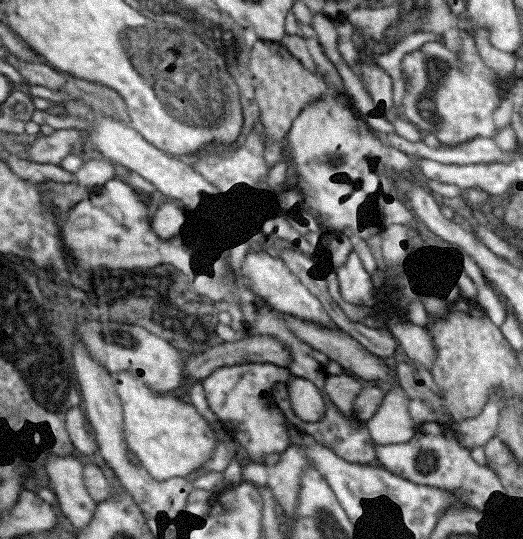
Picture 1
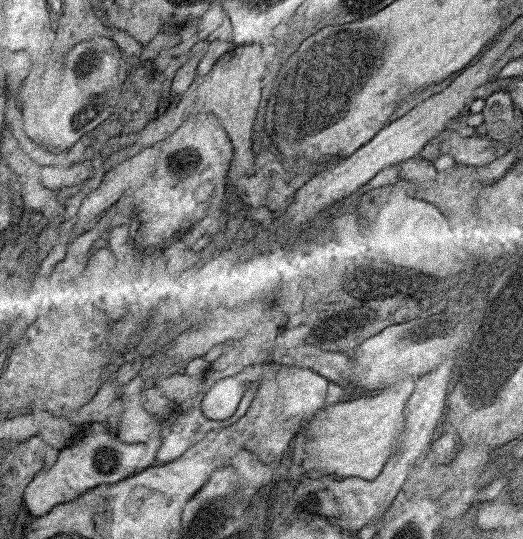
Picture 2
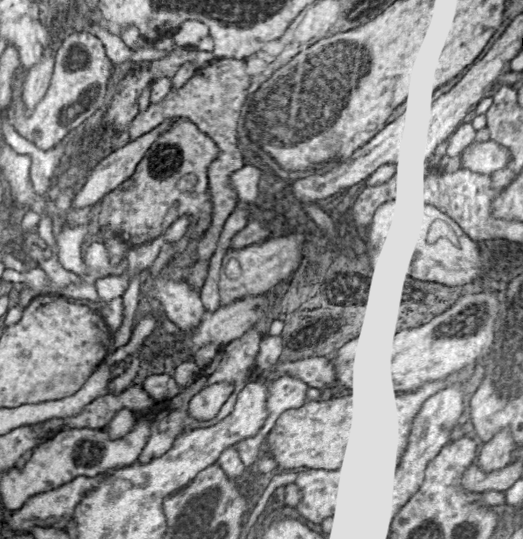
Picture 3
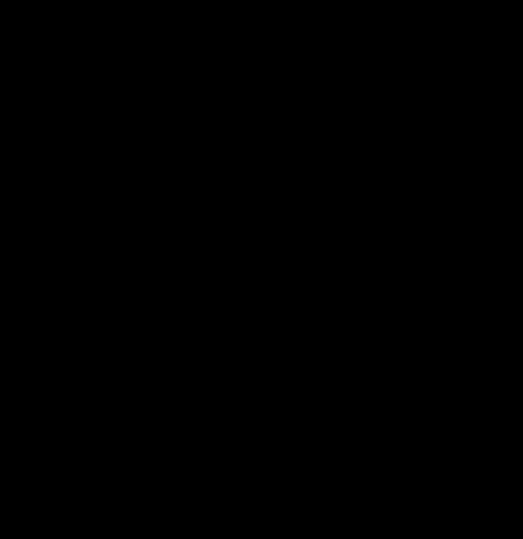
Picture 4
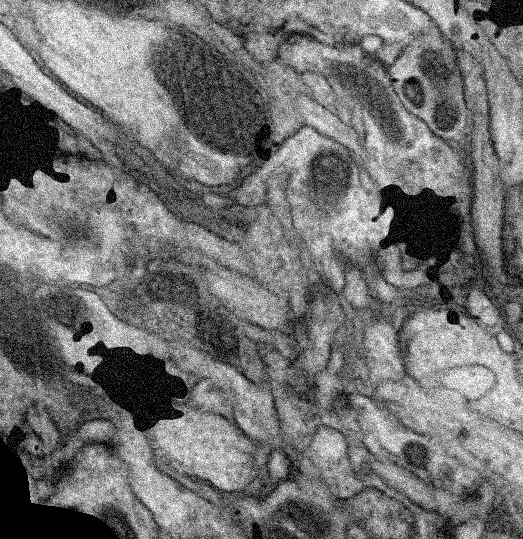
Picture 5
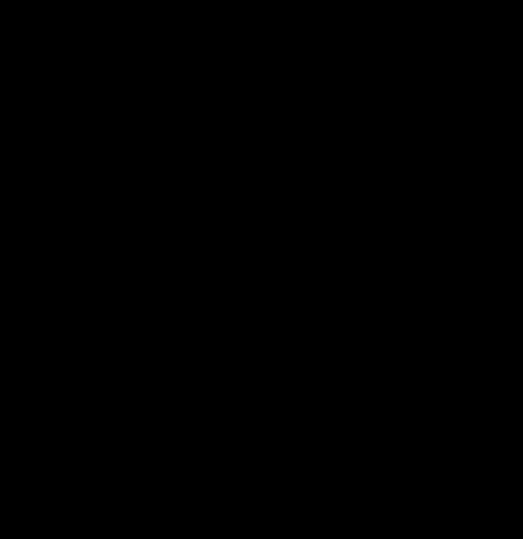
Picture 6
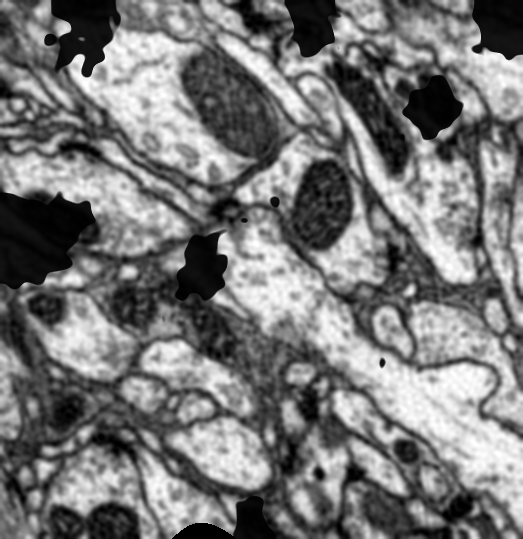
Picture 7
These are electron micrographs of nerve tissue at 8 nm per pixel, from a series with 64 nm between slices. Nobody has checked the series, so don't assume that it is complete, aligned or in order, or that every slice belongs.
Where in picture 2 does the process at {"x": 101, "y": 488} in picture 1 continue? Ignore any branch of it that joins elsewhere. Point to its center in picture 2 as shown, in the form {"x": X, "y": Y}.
{"x": 444, "y": 479}

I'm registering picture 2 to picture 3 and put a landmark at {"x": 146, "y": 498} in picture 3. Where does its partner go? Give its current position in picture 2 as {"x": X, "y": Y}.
{"x": 163, "y": 501}

